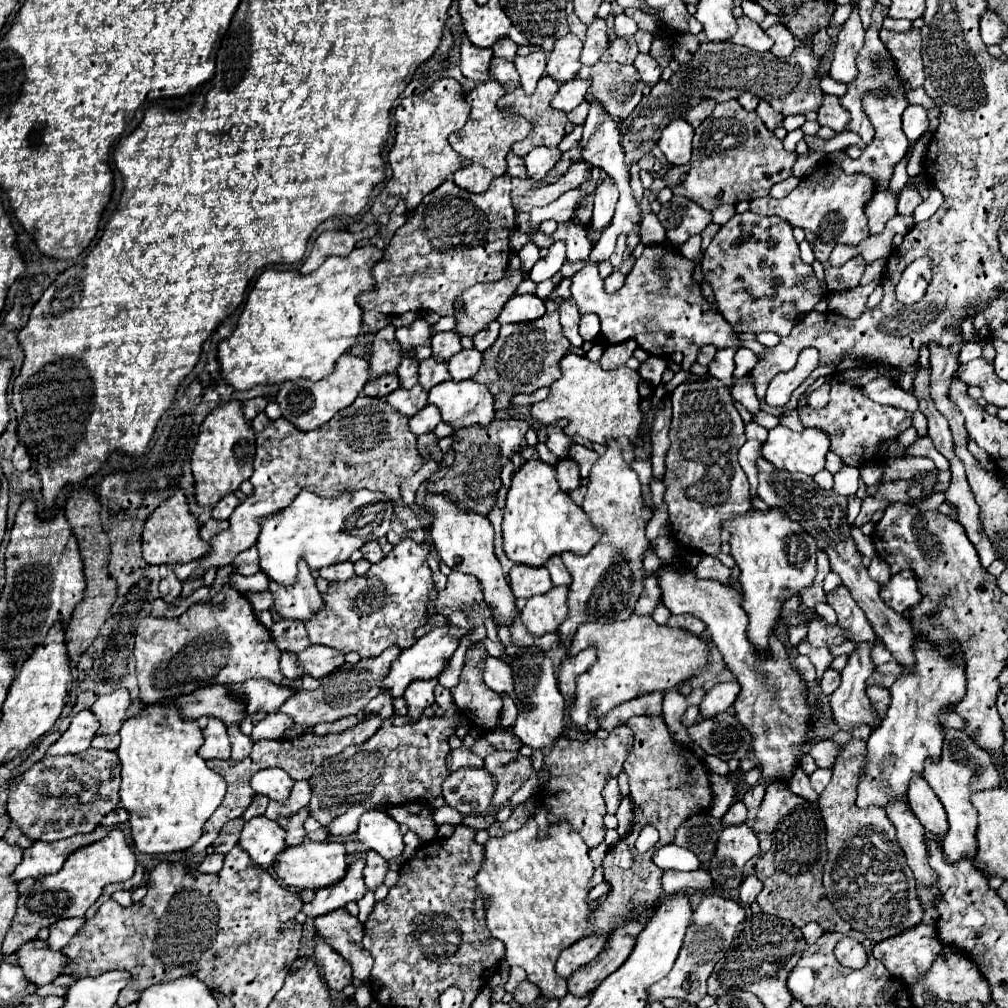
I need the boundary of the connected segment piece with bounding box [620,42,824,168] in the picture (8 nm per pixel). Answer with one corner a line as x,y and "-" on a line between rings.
708,42
694,52
694,58
686,66
680,66
668,82
660,80
650,94
642,96
642,102
632,110
632,114
620,124
620,144
626,154
626,166
638,164
638,160
648,154
658,142
658,134
674,120
686,116
686,110
692,110
702,100
724,102
738,98
744,92
758,94
758,98
770,102
774,110
784,116
806,114
822,106
824,92
818,86
818,66
820,56
814,56
810,46
796,46
790,58
778,58
772,52
754,52
732,42

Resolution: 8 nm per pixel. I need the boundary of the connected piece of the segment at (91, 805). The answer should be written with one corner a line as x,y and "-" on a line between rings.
88,748
82,754
42,758
20,780
8,798
8,814
32,840
56,842
80,832
92,832
120,802
120,758
112,750

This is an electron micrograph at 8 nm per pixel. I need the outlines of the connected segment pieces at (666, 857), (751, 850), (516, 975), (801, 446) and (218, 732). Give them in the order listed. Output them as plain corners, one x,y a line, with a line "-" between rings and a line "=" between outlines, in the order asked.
674,844
658,848
654,852
652,860
662,870
698,870
698,866
700,866
694,852
680,848
680,846
674,846
=
728,826
722,830
716,852
710,860
710,876
714,884
724,890
730,898
736,898
736,892
742,884
742,868
746,860
758,854
758,838
754,832
742,826
=
511,968
509,979
505,984
507,992
513,993
515,988
518,986
518,982
522,982
526,979
526,972
522,968
=
776,426
768,432
762,456
776,468
814,476
824,470
828,450
830,436
822,430
804,428
802,432
792,432
790,428
=
210,718
208,726
202,732
204,732
204,744
200,746
198,754
202,754
204,760
210,760
210,758
228,760
230,758
230,740
226,734
226,726
222,722
218,722
216,718

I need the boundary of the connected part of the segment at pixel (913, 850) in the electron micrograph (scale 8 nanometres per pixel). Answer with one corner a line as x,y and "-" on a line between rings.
896,796
884,806
888,818
896,826
896,838
908,858
908,866
912,868
916,882
920,886
926,886
926,882
932,882
932,868
926,860
926,844
924,844
924,828
918,822
918,818
910,812
908,802
904,796

